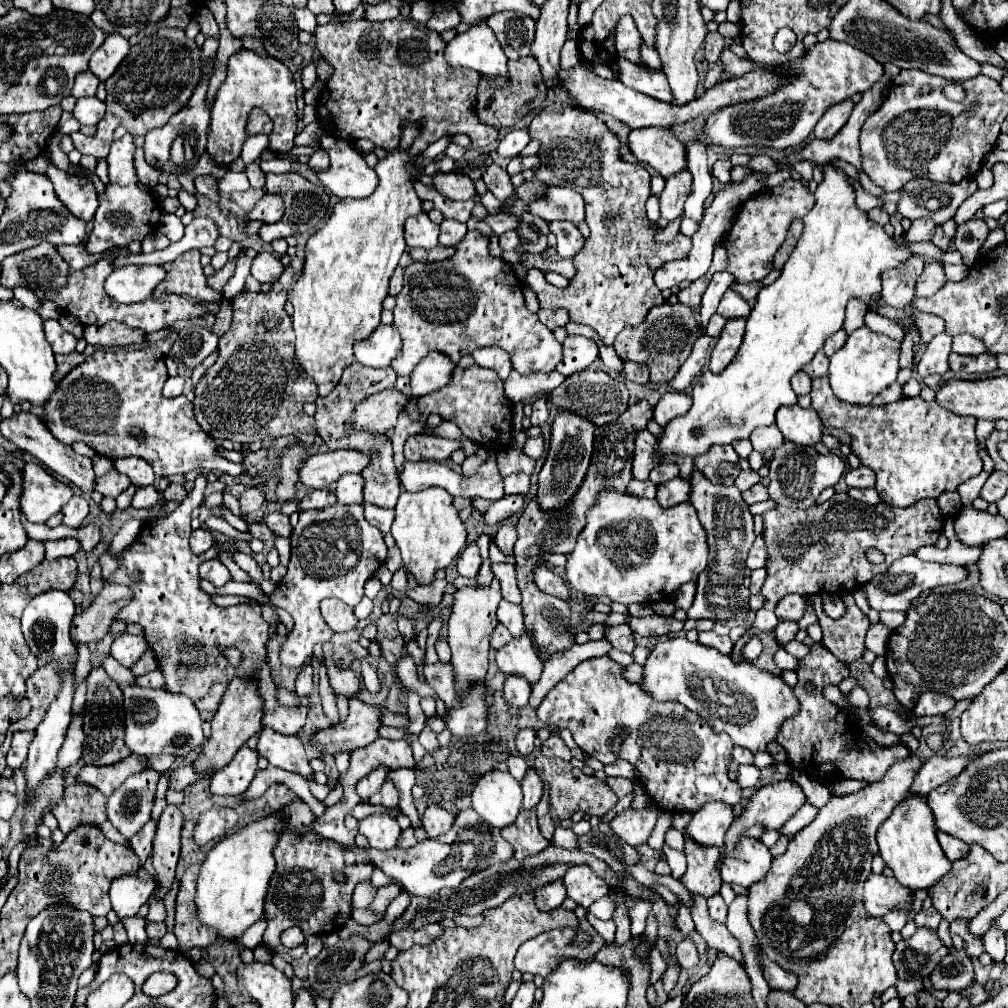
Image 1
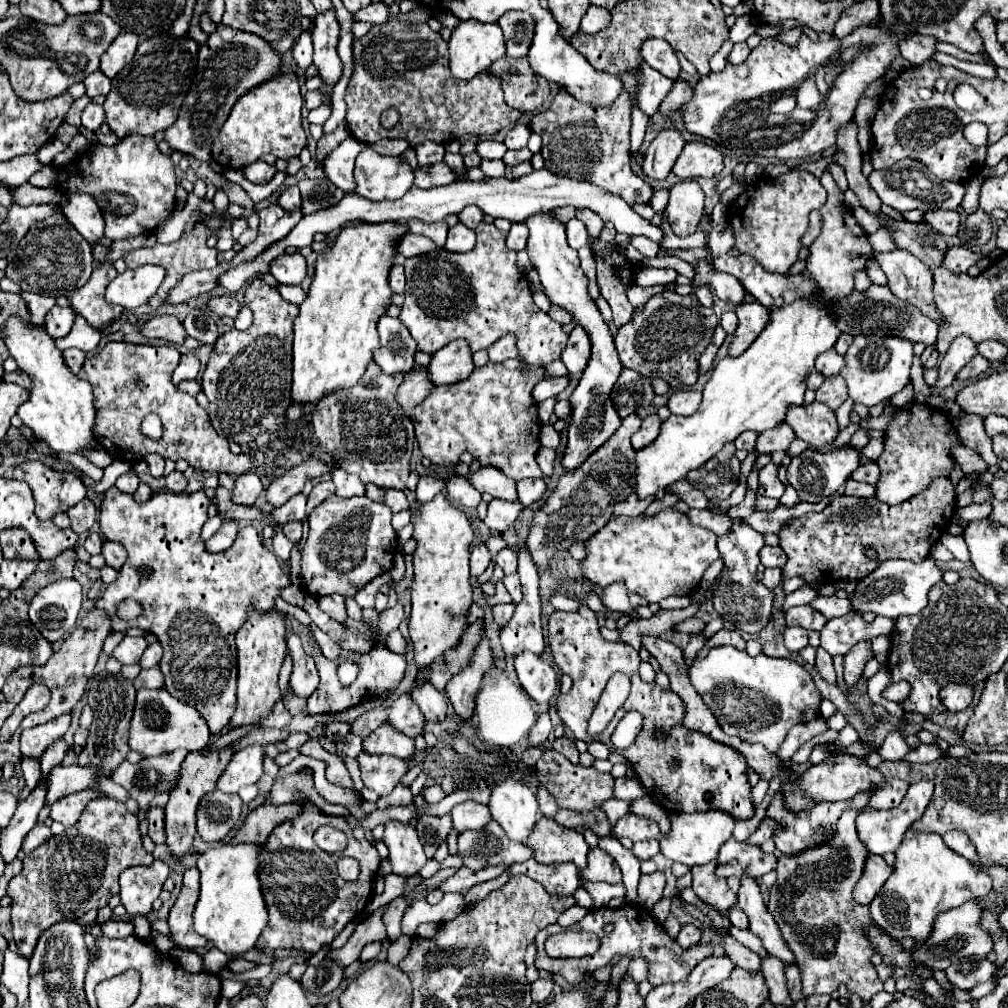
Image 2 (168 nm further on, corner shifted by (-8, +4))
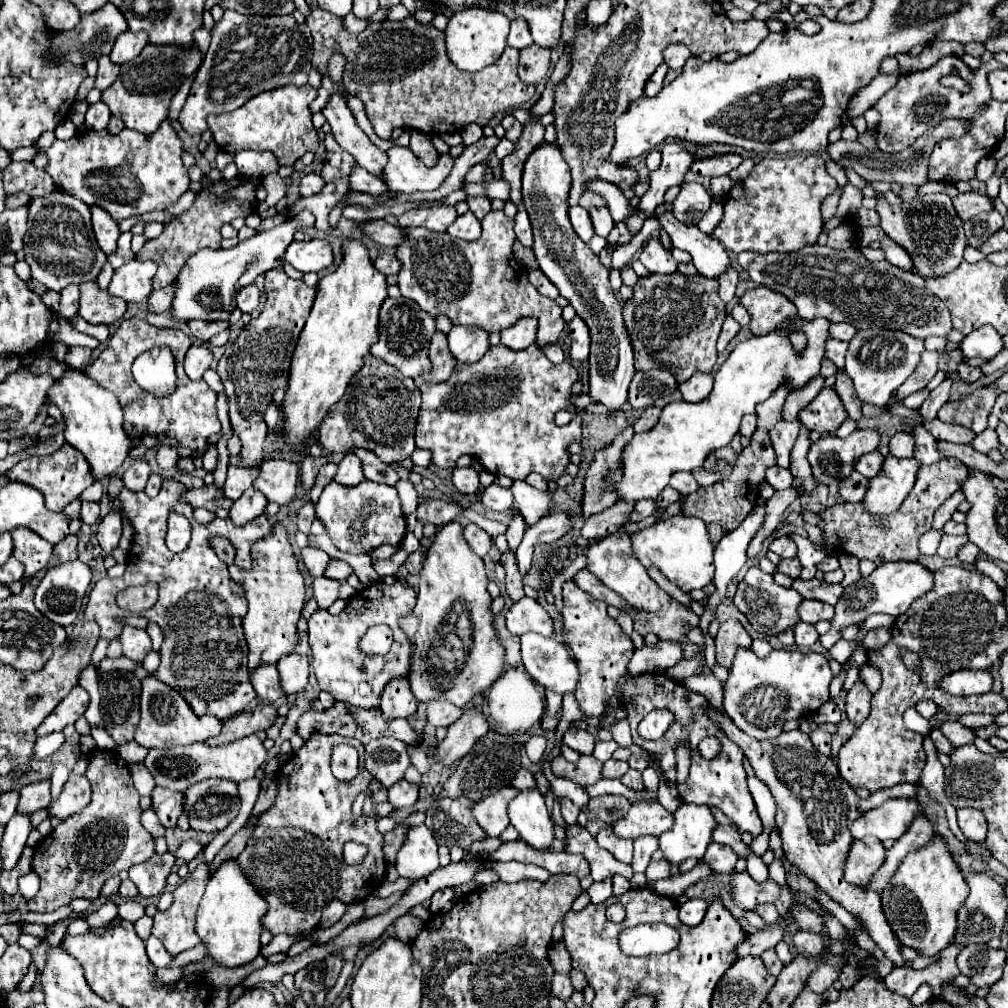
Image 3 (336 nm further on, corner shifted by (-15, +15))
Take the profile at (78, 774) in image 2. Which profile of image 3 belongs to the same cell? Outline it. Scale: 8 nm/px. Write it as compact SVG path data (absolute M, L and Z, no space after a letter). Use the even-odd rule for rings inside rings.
M42 779L42 781L34 781L30 785L24 785L20 789L20 805L18 811L20 813L28 813L32 815L34 811L48 807L50 805L50 779Z

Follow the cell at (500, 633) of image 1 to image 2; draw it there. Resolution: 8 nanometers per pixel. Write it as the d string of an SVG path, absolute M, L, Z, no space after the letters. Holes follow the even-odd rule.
M499 604L499 606L493 606L493 618L495 618L495 622L503 628L503 626L507 624L507 620L511 618L513 610L515 610L513 604Z

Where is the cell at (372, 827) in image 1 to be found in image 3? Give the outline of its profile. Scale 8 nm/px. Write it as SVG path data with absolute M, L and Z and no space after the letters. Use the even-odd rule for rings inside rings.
M426 825L410 827L396 857L396 869L400 877L416 881L438 867L438 845L434 835L426 829Z

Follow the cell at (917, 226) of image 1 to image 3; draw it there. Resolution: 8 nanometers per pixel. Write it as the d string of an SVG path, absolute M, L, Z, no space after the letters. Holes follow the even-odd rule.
M976 191L970 193L960 193L958 197L952 199L954 201L954 209L958 213L958 217L962 221L968 221L970 217L974 217L976 213L982 213L984 209L992 209L992 201L986 195L980 195Z

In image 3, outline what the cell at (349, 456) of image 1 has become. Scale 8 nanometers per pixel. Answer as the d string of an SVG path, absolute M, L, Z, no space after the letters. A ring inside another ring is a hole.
M268 459L260 465L260 475L254 487L266 495L268 501L286 505L296 495L296 479L300 477L300 467L288 459Z

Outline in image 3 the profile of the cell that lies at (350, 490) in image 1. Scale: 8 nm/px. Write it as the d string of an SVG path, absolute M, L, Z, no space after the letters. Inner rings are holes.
M354 453L344 455L344 459L338 463L338 473L336 473L334 481L340 485L358 485L364 479L366 477L362 471L362 461Z

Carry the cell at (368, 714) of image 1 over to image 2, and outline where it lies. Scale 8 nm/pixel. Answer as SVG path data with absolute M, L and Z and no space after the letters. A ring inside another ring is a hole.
M401 694L397 696L397 700L393 700L387 722L411 738L425 732L425 716L419 712L417 704L411 700L409 694Z

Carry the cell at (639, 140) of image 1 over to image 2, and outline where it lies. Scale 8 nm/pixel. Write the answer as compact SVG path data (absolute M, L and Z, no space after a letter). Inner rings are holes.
M689 142L685 144L683 152L679 154L673 172L681 180L695 180L695 178L711 178L719 176L723 170L723 156L719 150L703 144L703 142Z

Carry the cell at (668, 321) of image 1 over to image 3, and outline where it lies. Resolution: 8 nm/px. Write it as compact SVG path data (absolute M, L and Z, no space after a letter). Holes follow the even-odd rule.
M678 271L670 275L650 275L646 279L640 279L634 285L634 299L624 303L622 315L624 315L628 335L632 339L636 369L642 371L668 369L678 379L678 383L688 381L696 371L702 373L712 371L716 363L716 339L720 335L726 317L726 305L718 297L718 281L700 275L686 277Z

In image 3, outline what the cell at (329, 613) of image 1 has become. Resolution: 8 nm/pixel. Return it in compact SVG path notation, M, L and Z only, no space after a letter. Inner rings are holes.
M326 577L314 579L312 591L314 591L314 597L318 601L318 607L328 609L338 599L338 589L340 589L338 581L332 581L332 579L326 579Z

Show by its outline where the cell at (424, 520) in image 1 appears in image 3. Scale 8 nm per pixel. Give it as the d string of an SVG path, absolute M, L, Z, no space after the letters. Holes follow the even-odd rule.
M458 521L438 529L420 571L416 607L412 615L400 619L402 631L414 643L408 675L414 697L418 701L444 699L456 707L466 707L504 669L504 649L498 645L492 627L492 597L486 591L484 561L472 551L462 531L464 527Z

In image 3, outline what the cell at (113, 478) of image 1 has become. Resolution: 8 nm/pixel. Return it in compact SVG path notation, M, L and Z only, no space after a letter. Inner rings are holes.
M136 459L124 473L122 481L130 491L144 491L148 475L150 475L150 465L144 459Z

